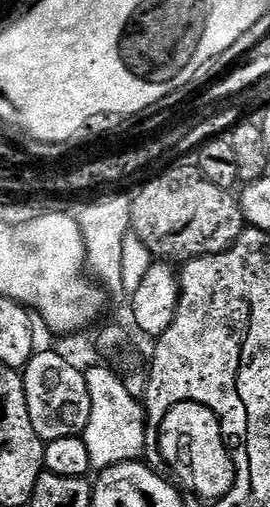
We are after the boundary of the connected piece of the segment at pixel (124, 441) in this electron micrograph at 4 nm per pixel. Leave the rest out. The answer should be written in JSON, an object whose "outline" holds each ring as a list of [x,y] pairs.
{"outline":[[[99,363],[86,370],[89,383],[89,423],[81,435],[85,447],[89,447],[92,470],[102,471],[126,461],[138,461],[145,453],[145,427],[147,415],[142,400],[129,394],[123,377],[110,369],[110,364]]]}

